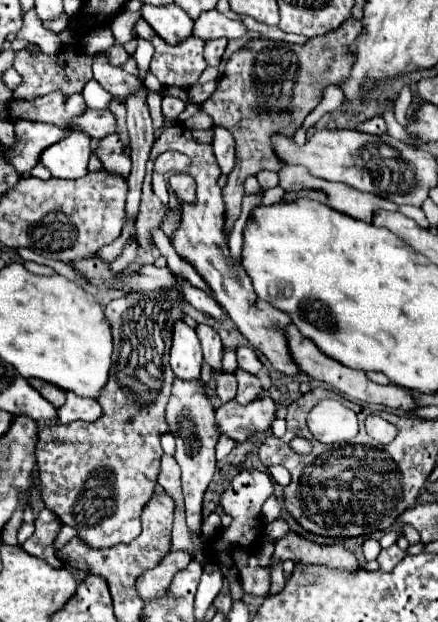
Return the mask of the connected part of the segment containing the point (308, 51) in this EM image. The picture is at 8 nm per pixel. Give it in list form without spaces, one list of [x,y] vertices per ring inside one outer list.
[[[349,17],[339,29],[327,33],[327,35],[319,35],[309,39],[309,43],[305,45],[293,45],[293,43],[285,43],[285,41],[269,41],[269,39],[251,39],[249,43],[245,43],[245,47],[241,47],[239,51],[235,51],[231,55],[231,59],[227,61],[225,73],[215,89],[215,93],[203,101],[203,105],[199,103],[189,103],[184,111],[175,121],[169,121],[162,113],[161,100],[159,93],[149,92],[147,95],[147,104],[153,121],[154,129],[165,128],[174,125],[174,122],[182,123],[185,120],[197,115],[199,111],[205,111],[215,125],[225,127],[233,133],[235,143],[237,143],[237,159],[235,159],[235,167],[233,171],[227,175],[227,185],[223,187],[223,201],[225,201],[225,235],[229,237],[235,221],[239,219],[241,213],[241,199],[245,195],[245,179],[249,175],[257,175],[261,169],[275,169],[279,171],[281,161],[277,159],[277,155],[273,153],[271,147],[271,135],[273,133],[287,133],[287,135],[295,135],[295,129],[305,121],[305,117],[319,105],[321,101],[321,89],[331,85],[331,83],[339,83],[345,81],[351,75],[351,69],[355,65],[355,53],[351,51],[355,39],[361,33],[361,21]]]

